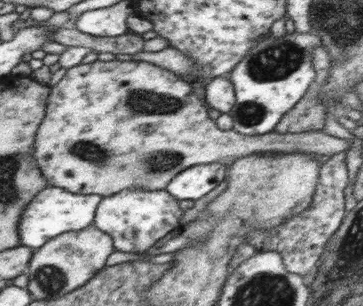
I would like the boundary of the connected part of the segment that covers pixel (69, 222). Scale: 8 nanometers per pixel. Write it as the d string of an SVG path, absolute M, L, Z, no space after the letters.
M48 187L39 192L27 206L20 222L21 245L33 250L41 249L53 238L91 226L96 221L96 213L103 201L97 193L75 194L63 188Z

